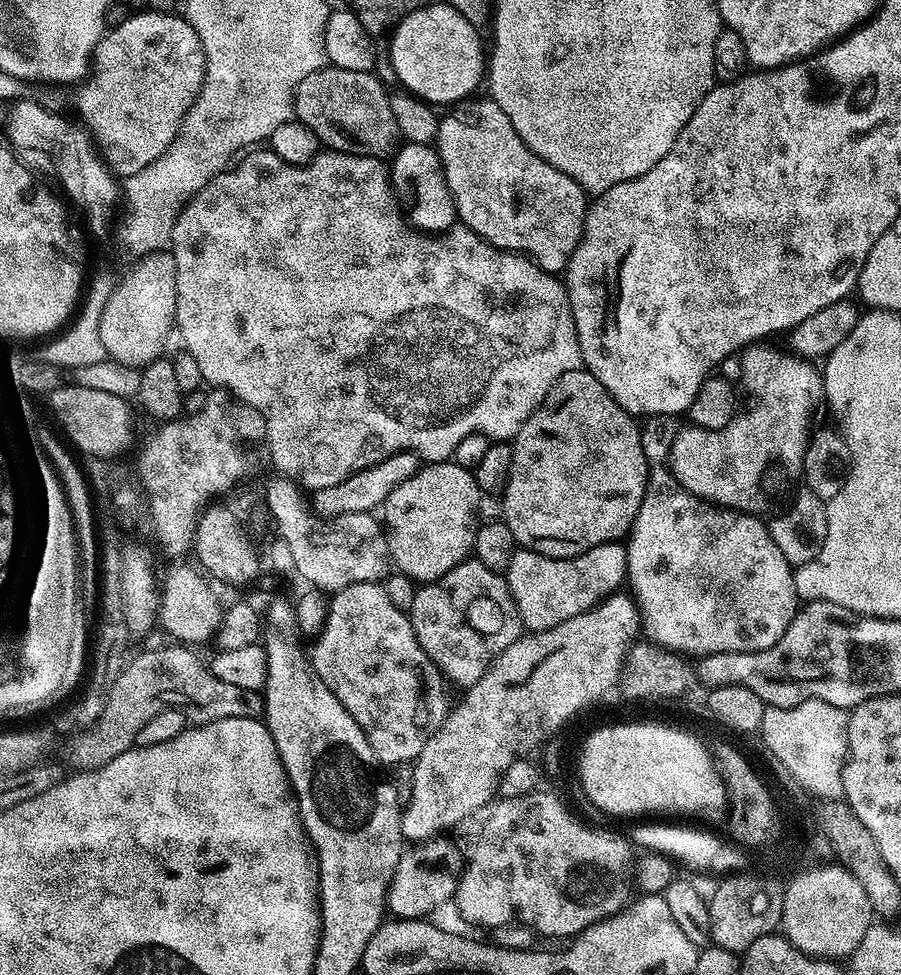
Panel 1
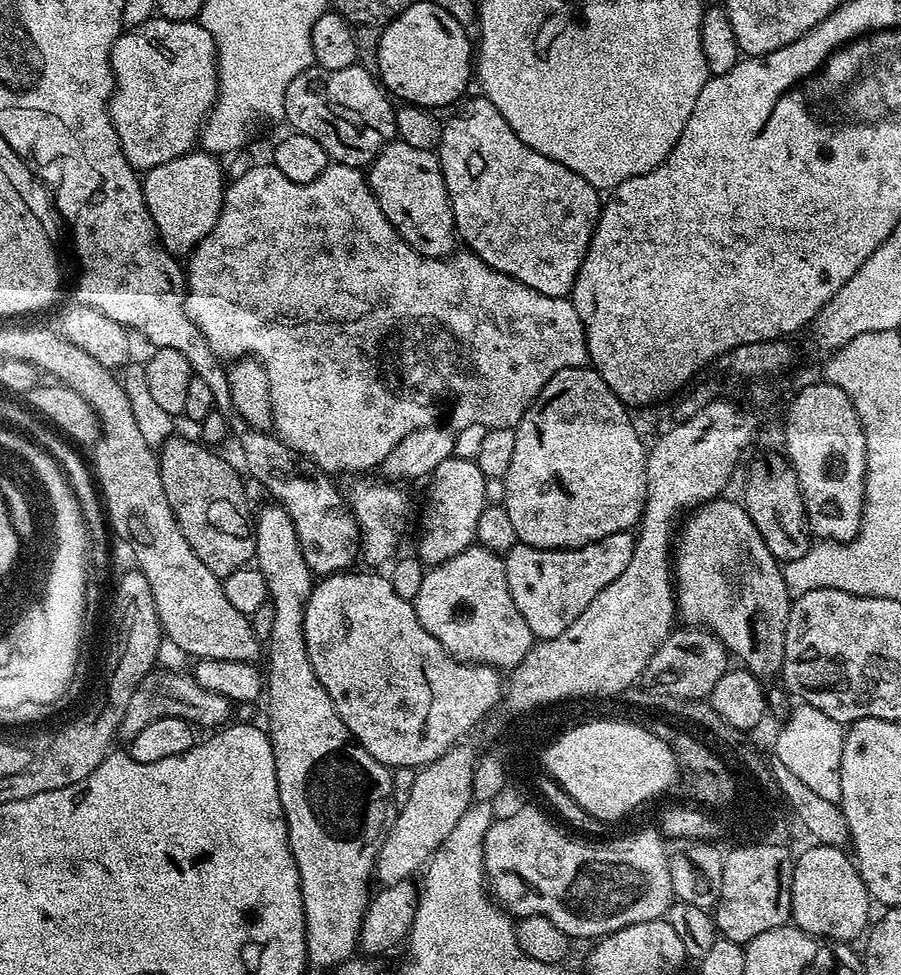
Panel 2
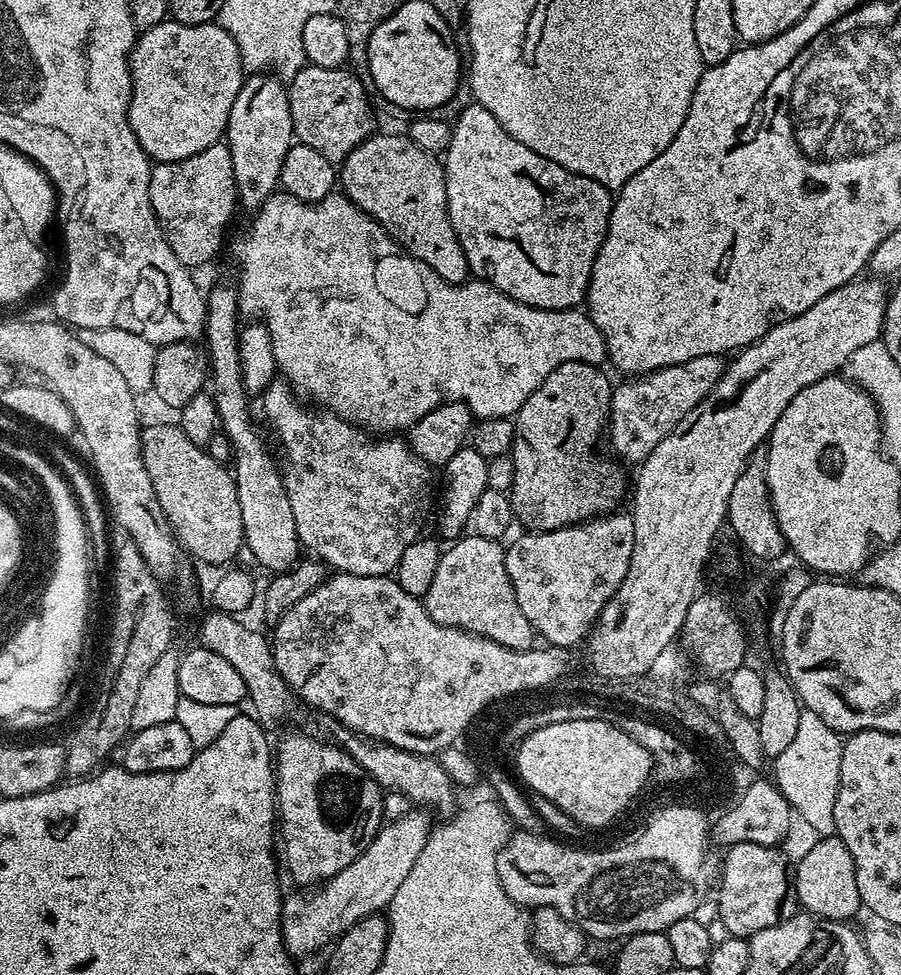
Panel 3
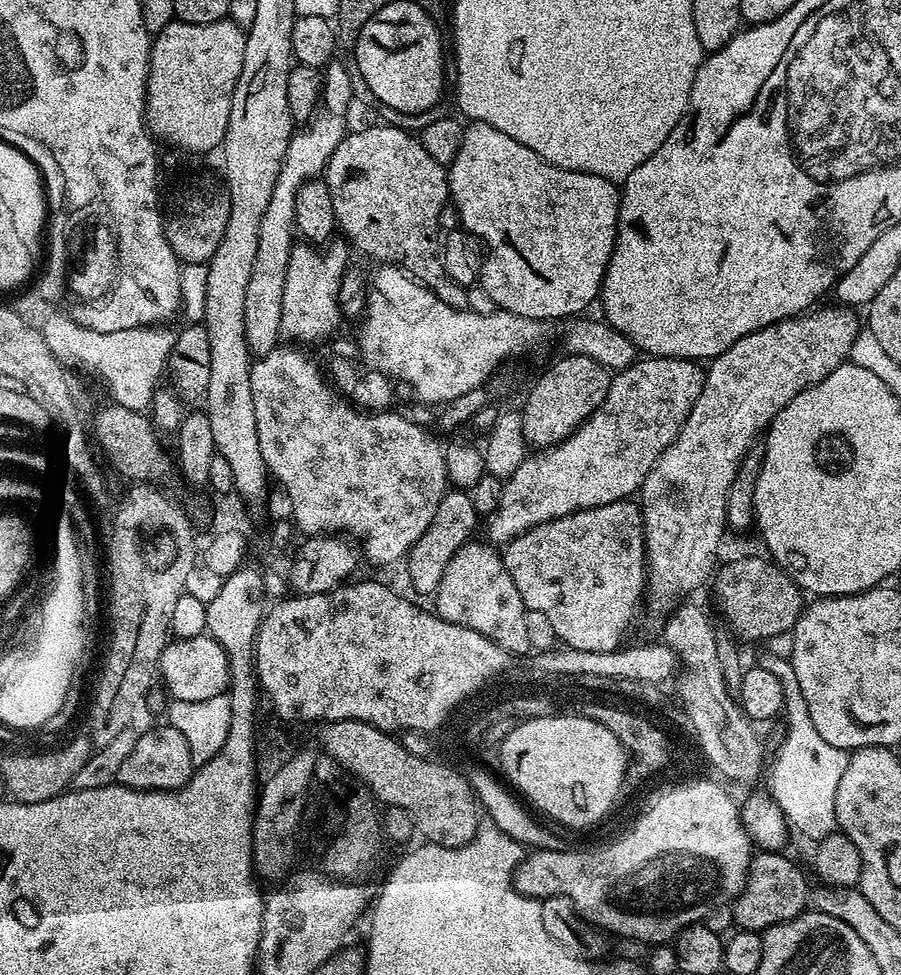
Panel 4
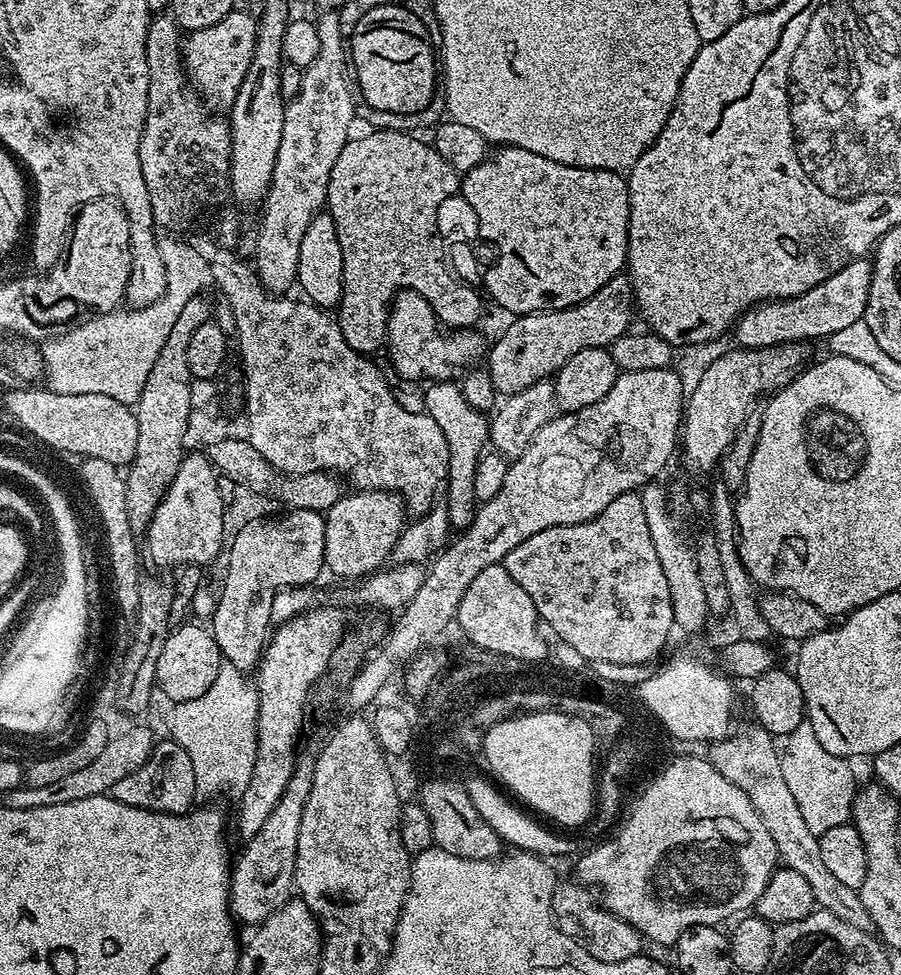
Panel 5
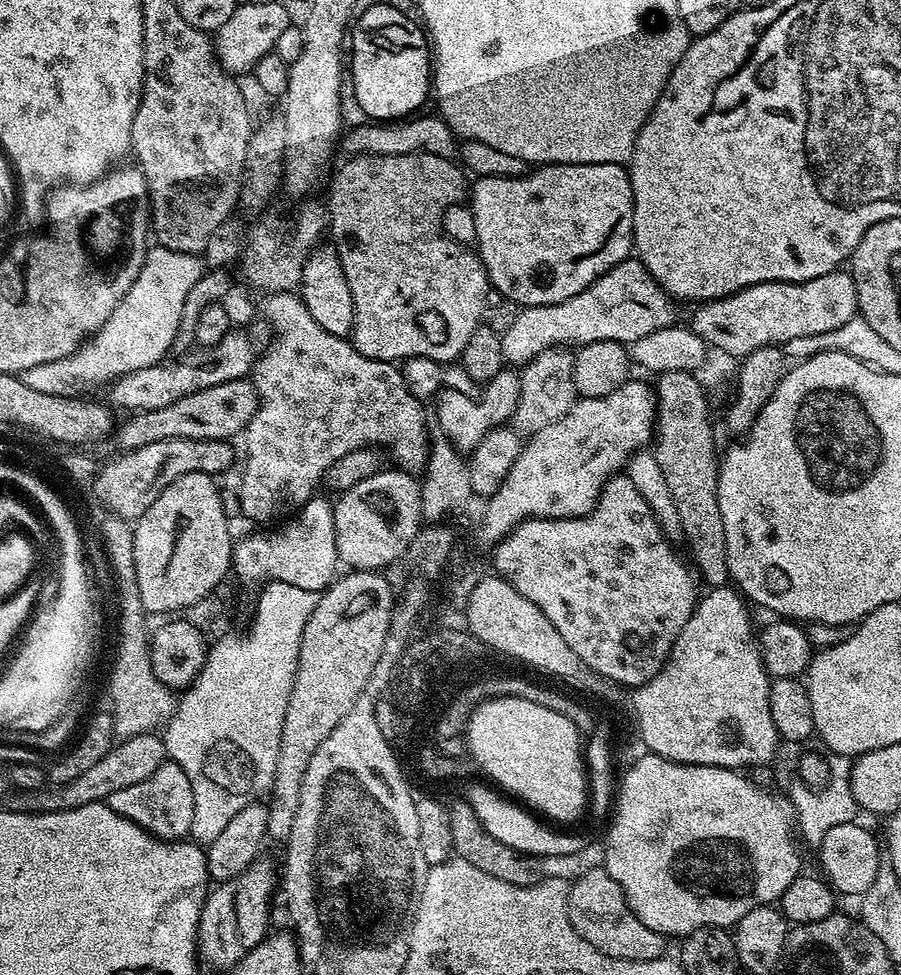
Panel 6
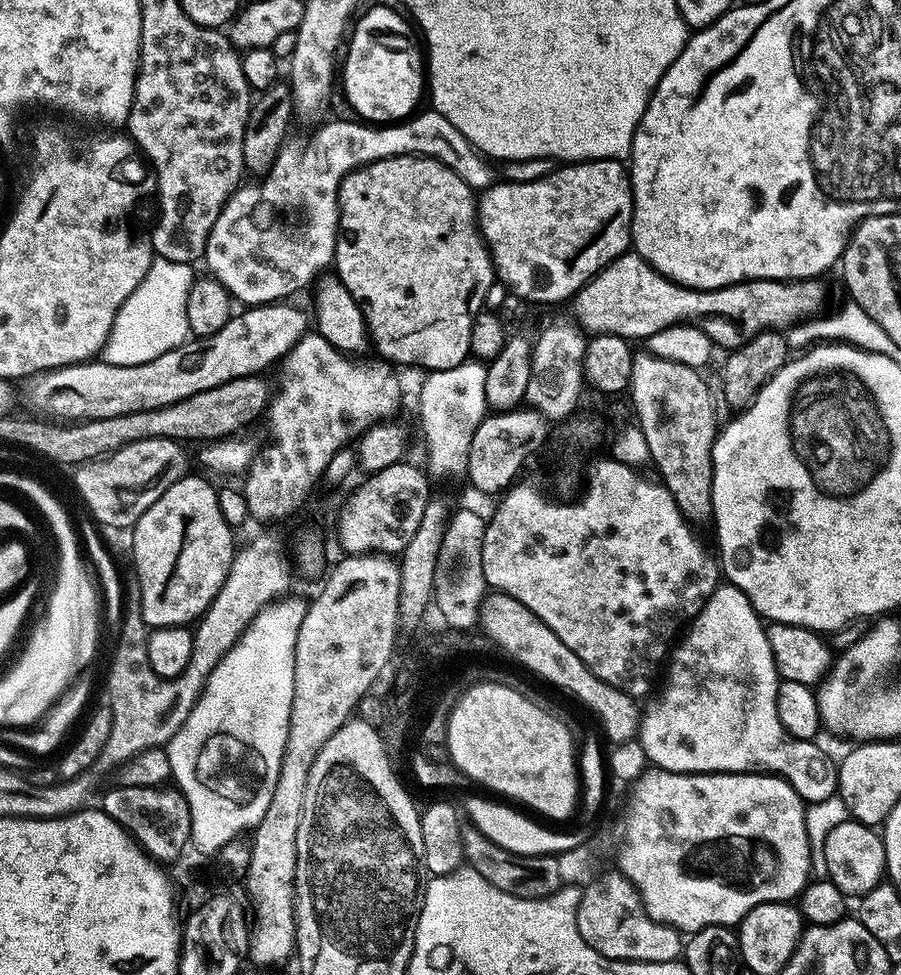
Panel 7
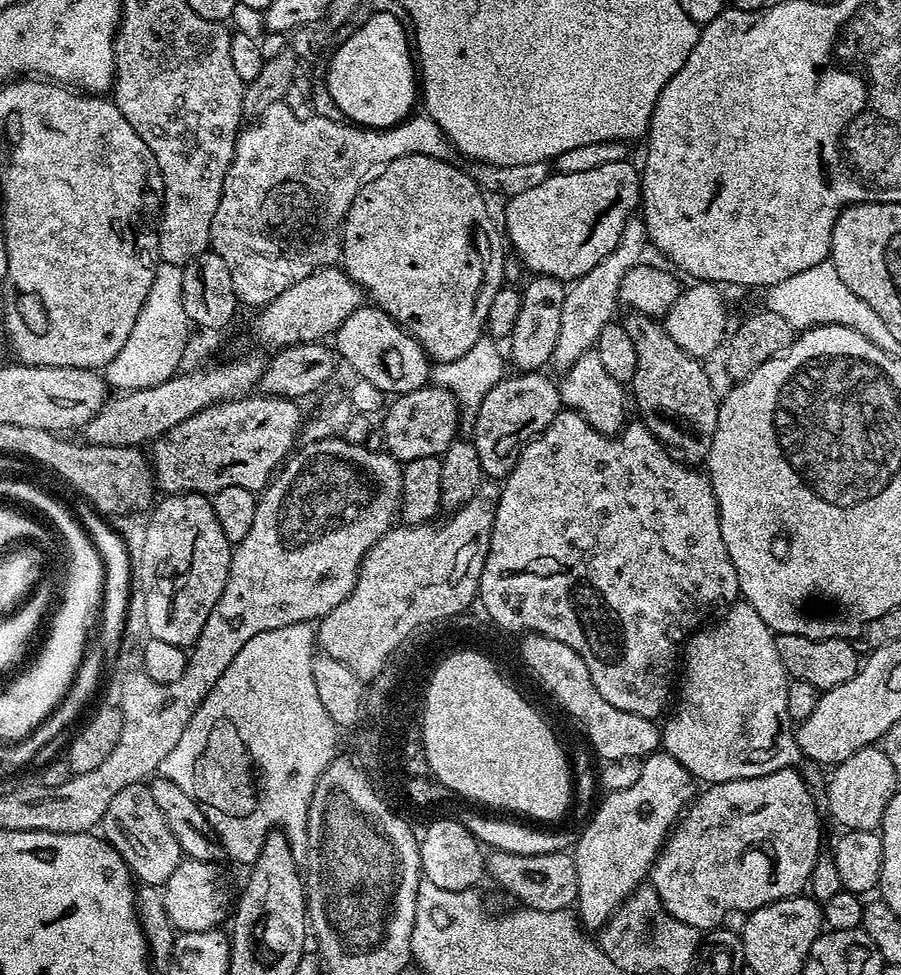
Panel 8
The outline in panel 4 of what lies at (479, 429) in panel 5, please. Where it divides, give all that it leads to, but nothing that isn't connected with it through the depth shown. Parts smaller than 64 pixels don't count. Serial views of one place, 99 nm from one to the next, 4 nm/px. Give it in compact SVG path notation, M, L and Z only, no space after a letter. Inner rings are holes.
M449 490L444 493L430 526L426 526L426 534L414 542L406 557L408 580L418 595L431 597L435 594L442 582L442 574L446 574L446 566L450 566L450 558L454 558L461 546L475 537L472 535L476 532L476 520L478 513L474 510L471 491Z

